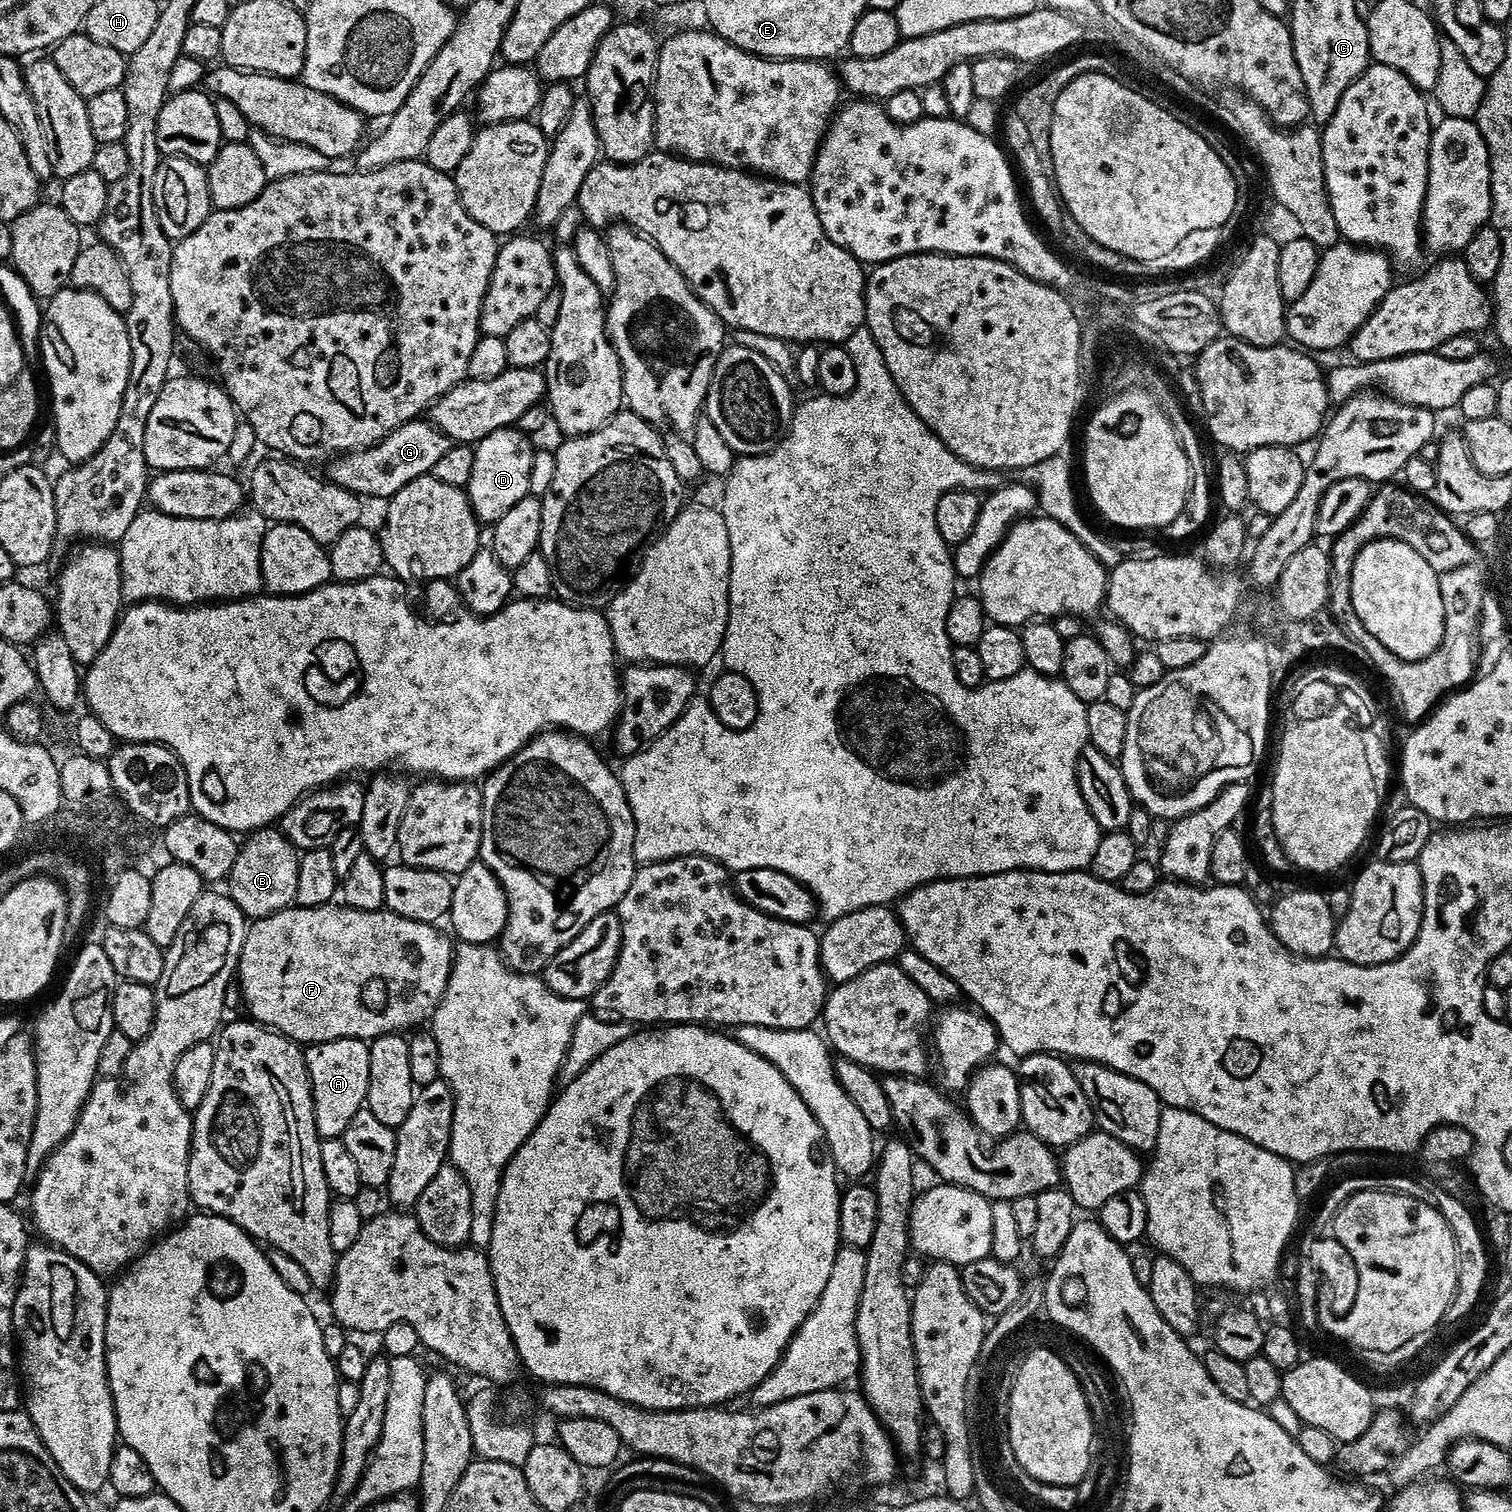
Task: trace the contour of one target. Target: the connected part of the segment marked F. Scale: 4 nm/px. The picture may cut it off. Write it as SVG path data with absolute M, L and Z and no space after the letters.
M293 906L287 908L285 912L279 912L273 916L267 916L264 920L255 921L248 929L248 937L246 938L246 946L242 950L240 955L240 967L238 969L238 988L240 984L240 992L244 995L244 1004L248 1007L247 1015L251 1019L255 1020L257 1024L263 1024L265 1028L272 1028L276 1032L281 1032L286 1038L295 1040L297 1044L301 1046L311 1046L313 1044L325 1044L326 1042L334 1042L335 1040L363 1040L365 1042L371 1042L377 1040L380 1036L395 1036L397 1034L407 1033L407 1028L411 1030L419 1029L421 1026L427 1025L431 1021L435 1011L439 1008L440 1004L444 1001L444 995L448 989L448 983L452 977L452 965L454 963L454 944L451 944L446 937L439 931L439 927L431 924L423 924L422 922L414 922L413 920L407 920L401 916L394 915L393 912L387 910L381 910L378 912L360 912L357 909L349 908L347 906L325 906L323 908L302 908L299 906Z

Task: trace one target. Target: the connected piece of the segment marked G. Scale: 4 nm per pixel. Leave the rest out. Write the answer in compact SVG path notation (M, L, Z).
M423 419L411 420L403 424L394 434L390 434L380 444L370 448L361 448L359 452L340 454L331 461L326 471L327 479L347 492L358 497L373 496L376 500L387 502L400 493L403 488L410 486L418 478L429 475L438 466L439 460L454 447L454 442L441 432L435 424Z

